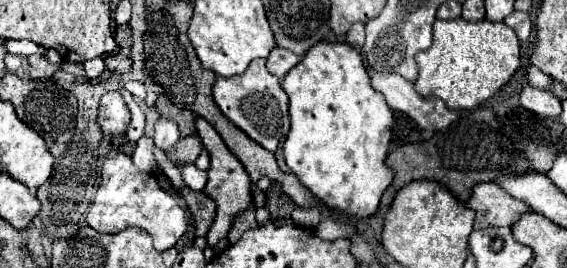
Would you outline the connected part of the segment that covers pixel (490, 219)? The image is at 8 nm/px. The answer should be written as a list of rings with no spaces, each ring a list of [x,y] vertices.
[[[496,184],[474,186],[468,206],[476,212],[476,230],[490,226],[512,226],[522,214],[534,212],[532,206],[512,198],[502,186]]]

